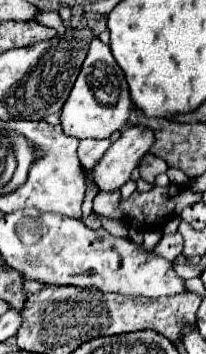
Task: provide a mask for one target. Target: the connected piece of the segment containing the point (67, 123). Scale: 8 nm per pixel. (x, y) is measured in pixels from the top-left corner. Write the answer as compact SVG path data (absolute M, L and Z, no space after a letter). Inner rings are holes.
M92 39L90 41L90 49L88 55L84 59L84 65L80 69L80 75L72 87L72 93L68 97L68 101L62 107L62 129L66 131L66 135L78 137L78 139L86 139L86 137L94 137L94 139L106 139L110 137L114 131L120 131L126 125L126 119L130 117L130 111L134 109L134 103L128 95L128 85L124 79L122 69L118 67L118 63L114 61L110 47L106 43L102 43L100 39ZM104 85L110 85L110 91L106 91L114 103L110 105L102 105L96 97L94 91L96 89L104 89Z

